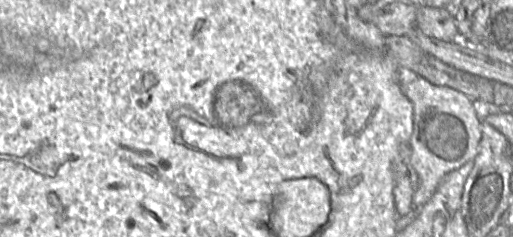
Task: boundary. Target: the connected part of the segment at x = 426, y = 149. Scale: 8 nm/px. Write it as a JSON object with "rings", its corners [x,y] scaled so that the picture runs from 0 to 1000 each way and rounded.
{"rings":[[[780,295],[782,371],[805,435],[805,561],[799,582],[799,688],[815,738],[815,781],[805,819],[805,882],[817,886],[850,810],[862,751],[895,713],[930,654],[940,578],[940,473],[936,447],[906,397],[867,363],[850,363],[809,304]]]}

